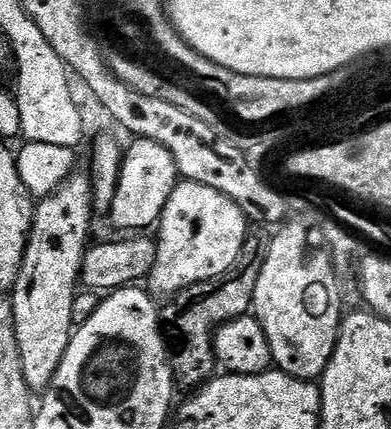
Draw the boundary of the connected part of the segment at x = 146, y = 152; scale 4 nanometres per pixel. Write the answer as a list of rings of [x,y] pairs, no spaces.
[[[140,140],[129,141],[122,157],[122,172],[119,174],[119,185],[116,186],[115,198],[112,199],[108,219],[118,228],[138,228],[134,230],[150,230],[162,219],[162,211],[172,194],[172,190],[180,182],[178,167],[160,142]]]

